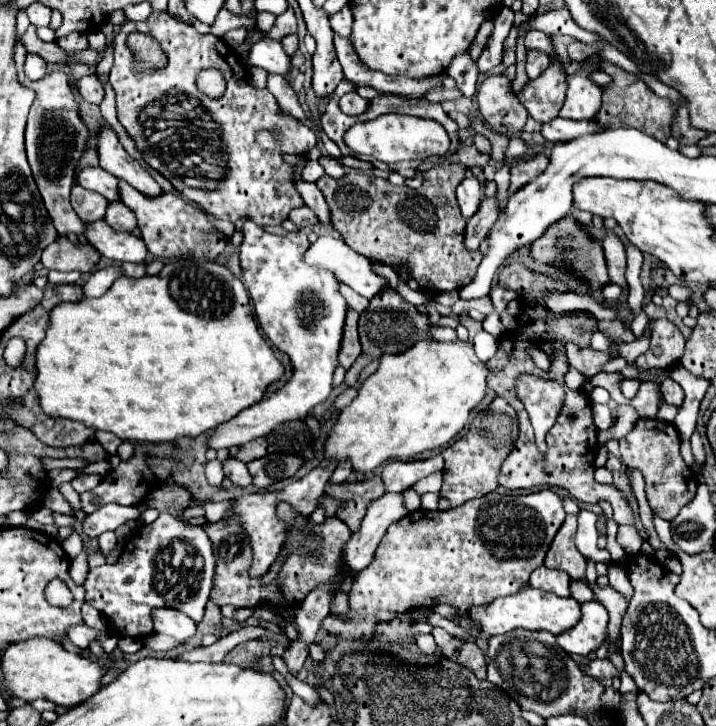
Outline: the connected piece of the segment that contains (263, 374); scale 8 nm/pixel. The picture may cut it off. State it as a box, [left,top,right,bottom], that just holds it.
[34,259,286,443]

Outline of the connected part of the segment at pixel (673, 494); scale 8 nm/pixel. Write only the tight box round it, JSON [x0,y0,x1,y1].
[620,419,698,521]

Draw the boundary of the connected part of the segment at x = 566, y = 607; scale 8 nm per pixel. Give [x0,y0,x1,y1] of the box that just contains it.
[472,585,582,637]

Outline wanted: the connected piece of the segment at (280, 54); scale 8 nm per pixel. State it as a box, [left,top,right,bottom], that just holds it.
[250,37,292,75]

